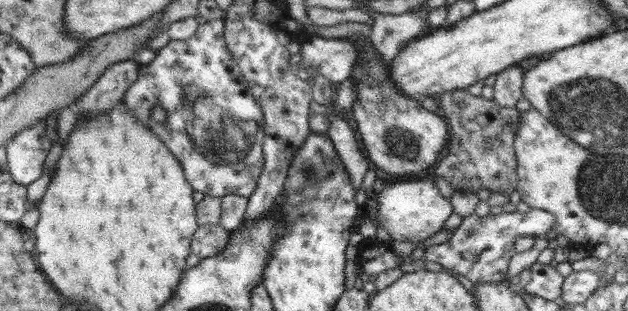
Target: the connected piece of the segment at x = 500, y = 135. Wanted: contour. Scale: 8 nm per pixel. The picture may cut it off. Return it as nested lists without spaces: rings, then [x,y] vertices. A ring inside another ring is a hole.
[[[467,88],[441,92],[437,99],[441,115],[451,128],[451,142],[445,157],[430,171],[435,181],[445,179],[454,191],[476,194],[479,189],[497,191],[505,196],[517,189],[517,159],[514,141],[520,125],[519,110],[501,107],[493,99],[475,96]]]

